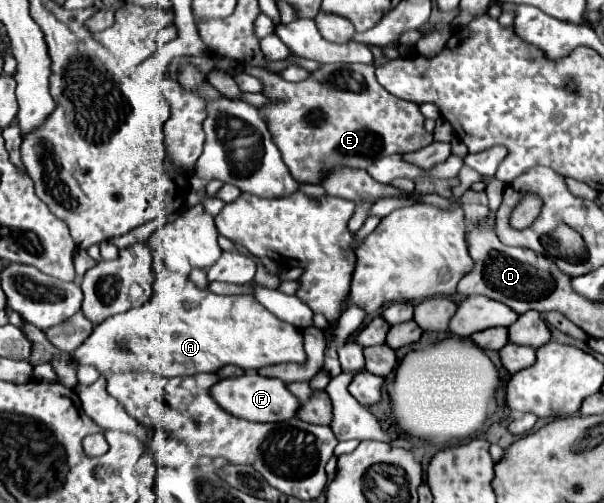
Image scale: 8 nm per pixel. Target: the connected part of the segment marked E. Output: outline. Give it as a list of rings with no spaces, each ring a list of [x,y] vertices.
[[[246,65],[244,71],[258,77],[266,85],[266,89],[262,89],[262,95],[266,95],[270,101],[260,107],[260,113],[268,123],[272,141],[278,145],[282,153],[282,161],[286,163],[286,167],[298,183],[320,185],[322,173],[328,169],[336,169],[338,165],[366,169],[370,167],[370,161],[378,161],[394,153],[418,151],[432,143],[432,135],[424,131],[424,117],[418,111],[418,105],[386,93],[386,89],[382,89],[382,85],[376,81],[374,65],[320,65],[316,71],[310,73],[310,77],[306,77],[306,81],[298,83],[288,83],[282,77],[274,77],[274,73],[266,73],[266,69],[254,69],[254,65]]]

